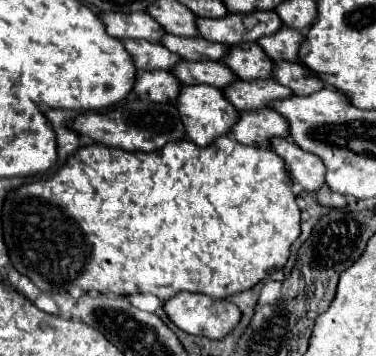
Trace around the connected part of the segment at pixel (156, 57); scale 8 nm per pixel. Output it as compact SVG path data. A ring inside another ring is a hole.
M143 39L123 41L123 43L125 43L125 49L131 53L137 69L171 71L181 61L181 57L177 53L171 53L161 43L151 43L151 41L143 41Z

